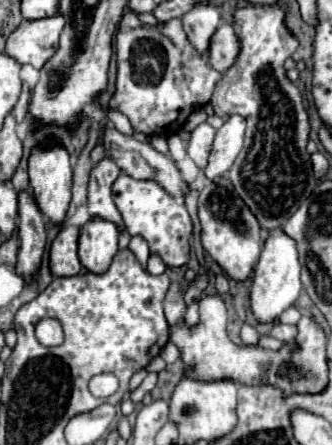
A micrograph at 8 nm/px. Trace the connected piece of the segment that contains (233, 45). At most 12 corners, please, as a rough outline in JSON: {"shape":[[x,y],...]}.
{"shape":[[221,23],[205,53],[207,63],[223,73],[239,53],[239,37]]}

